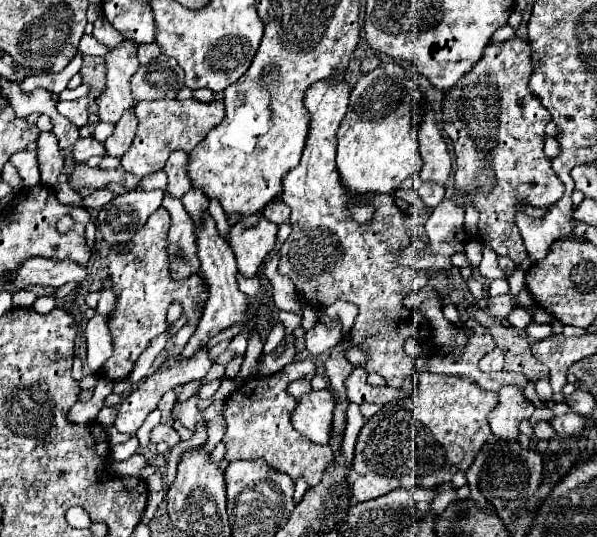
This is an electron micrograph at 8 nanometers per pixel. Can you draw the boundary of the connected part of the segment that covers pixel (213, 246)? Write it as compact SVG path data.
M203 211L201 223L195 223L195 237L197 237L197 257L201 261L201 275L207 281L209 287L209 301L205 305L205 313L197 325L197 331L185 345L181 357L193 357L211 337L221 333L223 329L229 329L233 325L241 325L241 329L247 329L247 335L251 335L257 327L249 327L255 315L249 313L249 297L239 289L237 285L237 267L235 267L235 255L225 243L225 239L217 233L213 217Z

